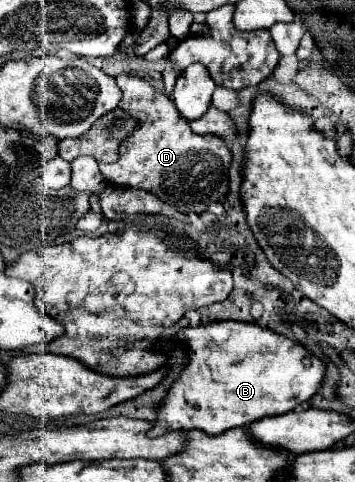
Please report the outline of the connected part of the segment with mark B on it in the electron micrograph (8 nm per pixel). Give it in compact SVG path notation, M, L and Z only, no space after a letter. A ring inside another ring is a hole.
M215 320L211 324L199 324L179 330L175 336L189 350L191 362L179 374L177 382L165 396L163 408L159 410L157 426L163 430L203 430L207 434L221 434L231 428L239 428L261 420L265 416L283 414L295 410L299 404L309 402L325 380L327 366L305 346L277 334L271 328L263 328L255 322L237 320Z

